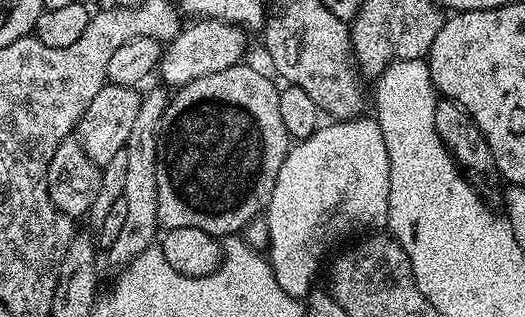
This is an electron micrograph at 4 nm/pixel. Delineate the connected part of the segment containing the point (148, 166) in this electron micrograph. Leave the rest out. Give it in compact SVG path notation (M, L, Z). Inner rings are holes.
M157 85L150 92L142 95L140 113L136 122L132 124L132 134L126 142L128 153L128 170L122 199L128 205L124 216L124 229L112 241L110 247L105 248L104 259L121 269L130 263L137 255L144 253L148 248L155 246L160 235L158 222L158 202L156 201L156 165L158 164L158 126L168 102L168 91L165 86Z

